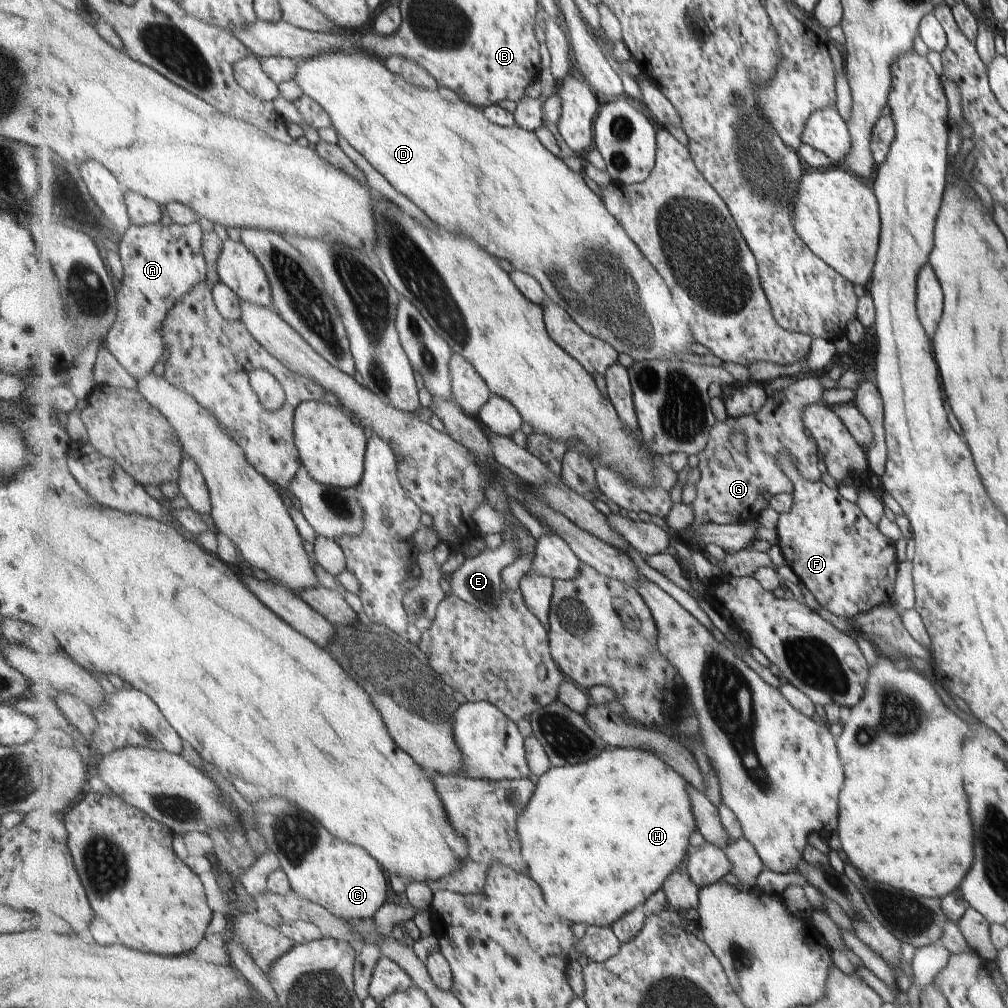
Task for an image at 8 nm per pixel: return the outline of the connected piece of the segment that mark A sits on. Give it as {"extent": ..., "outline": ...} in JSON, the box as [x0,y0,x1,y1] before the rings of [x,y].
{"extent":[105,221,209,381],"outline":[[[199,221],[189,226],[131,224],[119,243],[123,277],[117,291],[117,316],[105,343],[121,366],[137,381],[151,373],[157,362],[165,359],[162,326],[167,313],[198,282],[208,280],[209,264],[203,254],[203,235]]]}

